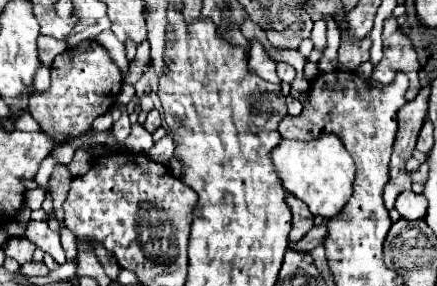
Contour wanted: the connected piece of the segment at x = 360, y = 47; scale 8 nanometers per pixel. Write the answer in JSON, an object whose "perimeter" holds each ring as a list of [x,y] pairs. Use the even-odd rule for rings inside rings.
{"perimeter":[[[341,31],[341,47],[339,47],[339,69],[355,71],[357,65],[369,61],[371,37],[353,37],[351,31]]]}

